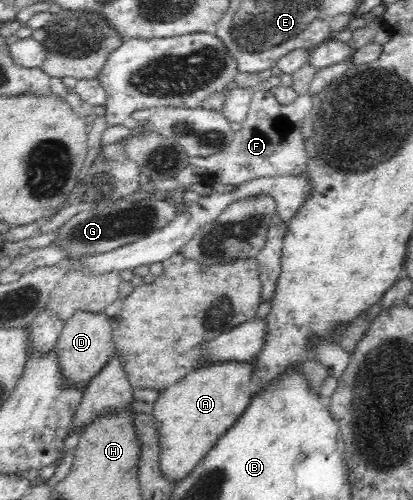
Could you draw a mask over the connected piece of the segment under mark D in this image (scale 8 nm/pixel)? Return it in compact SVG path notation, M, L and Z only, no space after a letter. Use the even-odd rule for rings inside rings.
M85 309L74 311L74 315L64 322L55 345L62 375L67 381L88 385L88 381L106 365L115 351L113 342L112 319L103 311L94 313Z

